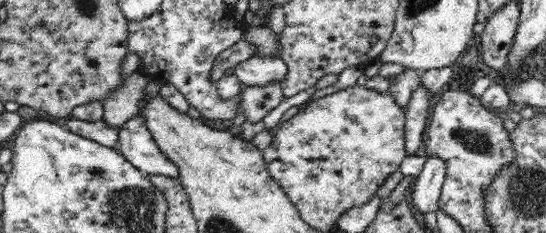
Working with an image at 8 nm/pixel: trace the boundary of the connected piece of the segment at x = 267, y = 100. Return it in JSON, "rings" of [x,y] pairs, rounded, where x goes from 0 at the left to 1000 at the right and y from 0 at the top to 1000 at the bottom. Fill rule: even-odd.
{"rings":[[[498,352],[485,369],[456,365],[445,369],[438,399],[436,494],[447,494],[454,519],[469,528],[509,464],[522,421],[513,352]]]}

